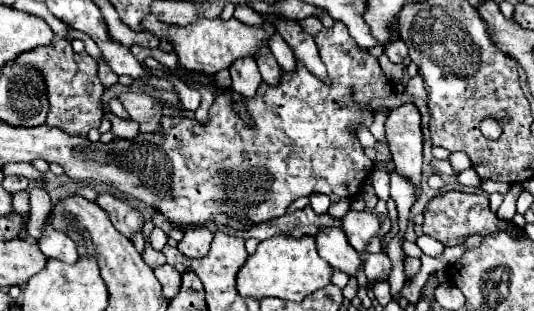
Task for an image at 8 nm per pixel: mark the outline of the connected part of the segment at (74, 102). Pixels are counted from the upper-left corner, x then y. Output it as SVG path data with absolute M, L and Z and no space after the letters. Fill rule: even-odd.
M52 41L52 45L22 53L16 61L36 67L44 75L50 99L50 119L46 119L46 123L50 127L58 127L70 135L84 137L90 129L100 127L104 115L100 107L100 95L104 93L104 87L96 75L96 61L88 53L74 53L70 41Z

